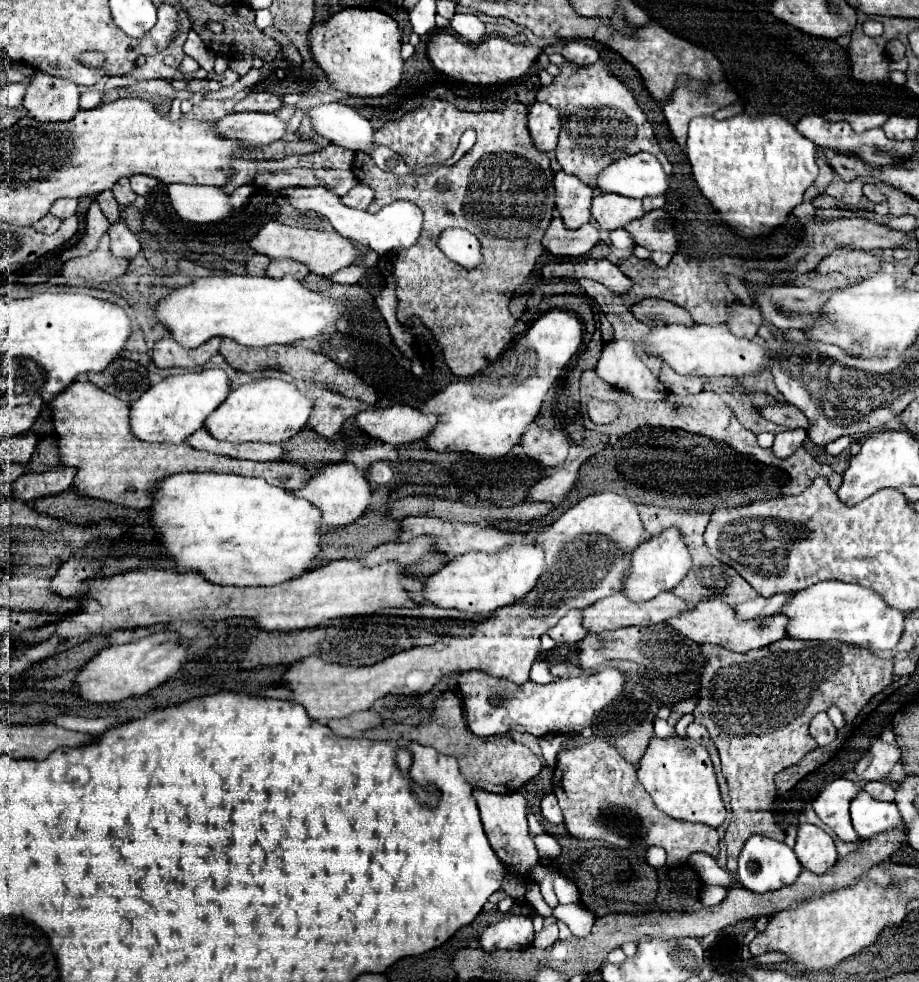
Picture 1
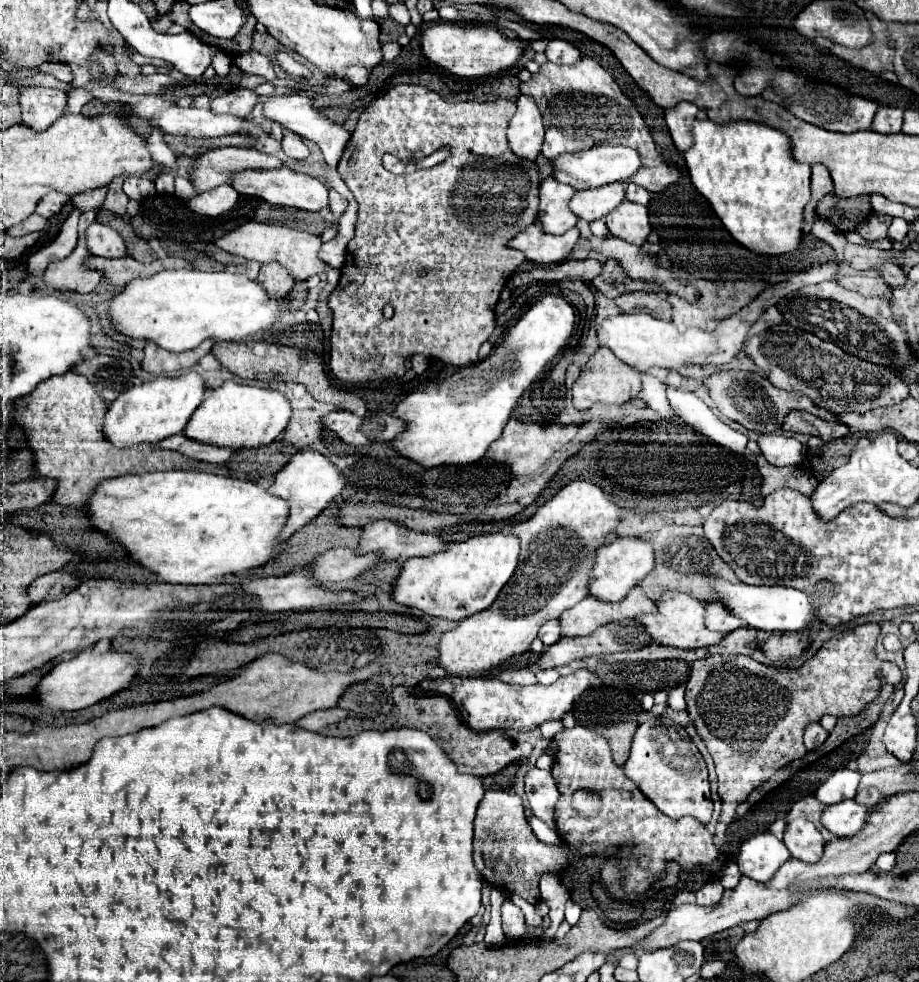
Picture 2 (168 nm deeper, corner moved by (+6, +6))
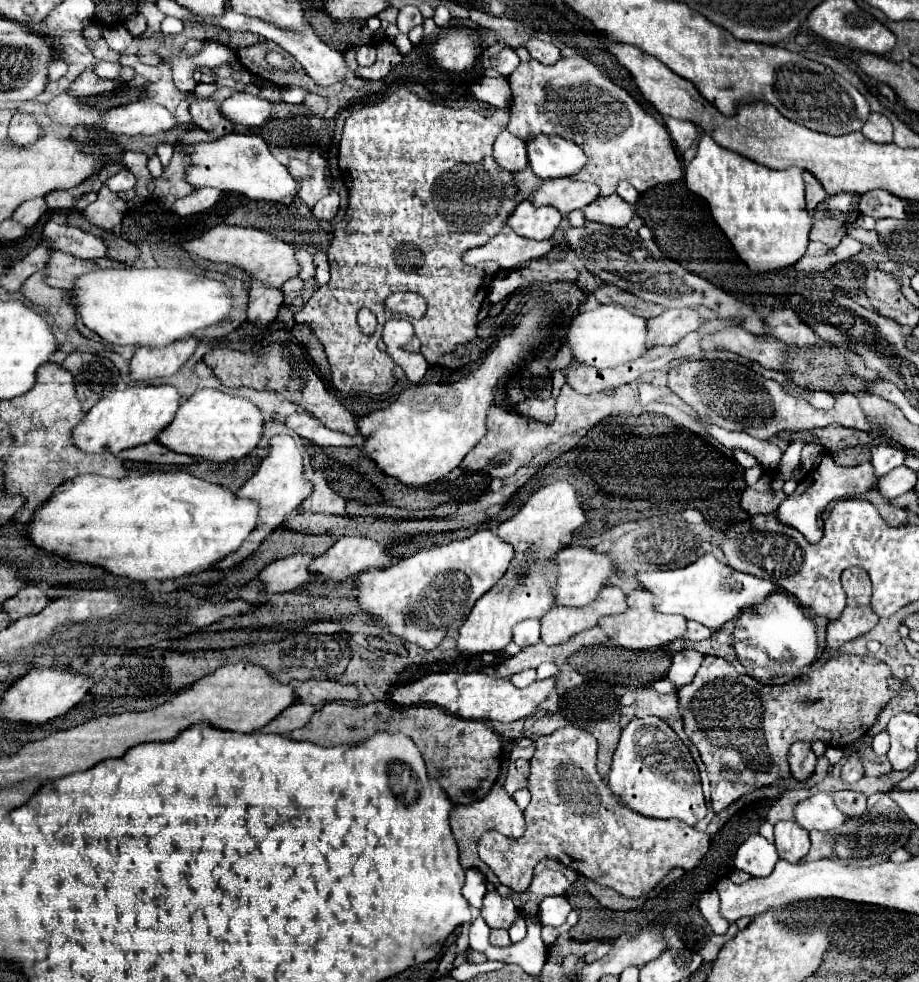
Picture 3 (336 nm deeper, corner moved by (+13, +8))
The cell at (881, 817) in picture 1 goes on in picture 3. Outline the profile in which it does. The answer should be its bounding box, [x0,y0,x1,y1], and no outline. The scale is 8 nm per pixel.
[795,794,847,832]

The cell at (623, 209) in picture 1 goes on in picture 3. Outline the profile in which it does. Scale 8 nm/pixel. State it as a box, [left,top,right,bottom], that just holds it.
[531,180,599,214]

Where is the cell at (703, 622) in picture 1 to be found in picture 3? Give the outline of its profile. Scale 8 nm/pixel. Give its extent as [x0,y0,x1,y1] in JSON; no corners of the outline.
[599,590,687,650]

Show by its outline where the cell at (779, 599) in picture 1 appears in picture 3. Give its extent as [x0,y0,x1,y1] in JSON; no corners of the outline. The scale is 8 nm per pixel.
[685,622,713,640]

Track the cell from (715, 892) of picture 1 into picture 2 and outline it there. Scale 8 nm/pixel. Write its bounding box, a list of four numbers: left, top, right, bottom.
[696,882,724,906]

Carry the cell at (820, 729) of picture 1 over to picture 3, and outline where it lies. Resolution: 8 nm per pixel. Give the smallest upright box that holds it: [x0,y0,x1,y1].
[789,742,815,780]

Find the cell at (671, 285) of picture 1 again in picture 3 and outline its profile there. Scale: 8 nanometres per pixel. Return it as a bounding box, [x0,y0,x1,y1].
[649,308,703,346]

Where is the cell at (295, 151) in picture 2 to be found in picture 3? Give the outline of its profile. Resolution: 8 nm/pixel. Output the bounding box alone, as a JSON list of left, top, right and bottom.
[287,158,309,180]

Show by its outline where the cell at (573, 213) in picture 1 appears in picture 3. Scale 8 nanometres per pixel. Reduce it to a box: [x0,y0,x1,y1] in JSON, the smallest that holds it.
[507,200,563,240]

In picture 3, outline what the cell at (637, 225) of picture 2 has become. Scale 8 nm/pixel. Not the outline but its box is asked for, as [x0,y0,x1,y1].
[585,194,633,228]

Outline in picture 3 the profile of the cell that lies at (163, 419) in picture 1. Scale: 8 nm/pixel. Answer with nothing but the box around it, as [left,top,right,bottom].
[73,384,183,454]

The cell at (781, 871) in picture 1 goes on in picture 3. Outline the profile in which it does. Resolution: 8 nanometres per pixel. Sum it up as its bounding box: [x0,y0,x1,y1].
[735,834,777,876]

